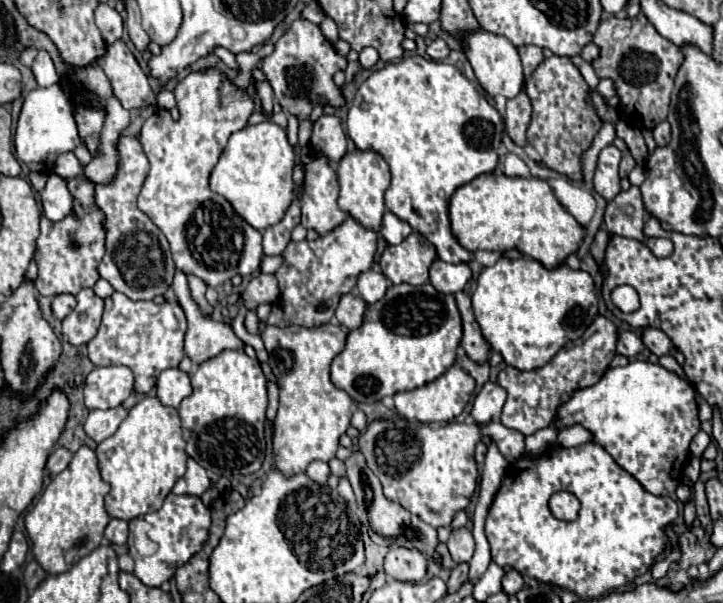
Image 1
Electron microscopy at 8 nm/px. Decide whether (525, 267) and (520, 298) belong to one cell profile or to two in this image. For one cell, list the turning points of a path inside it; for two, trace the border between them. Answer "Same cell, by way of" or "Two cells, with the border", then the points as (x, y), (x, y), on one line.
Same cell, by way of (517, 272)

